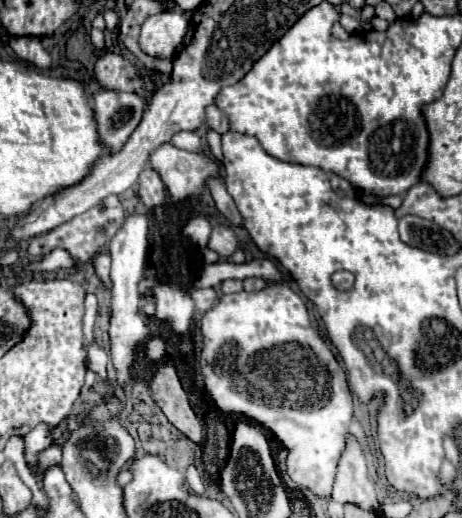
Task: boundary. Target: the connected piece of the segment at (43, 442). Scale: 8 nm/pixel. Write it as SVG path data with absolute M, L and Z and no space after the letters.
M33 428L25 438L25 460L31 470L31 474L39 472L39 454L51 446L51 430L45 432L45 428Z

